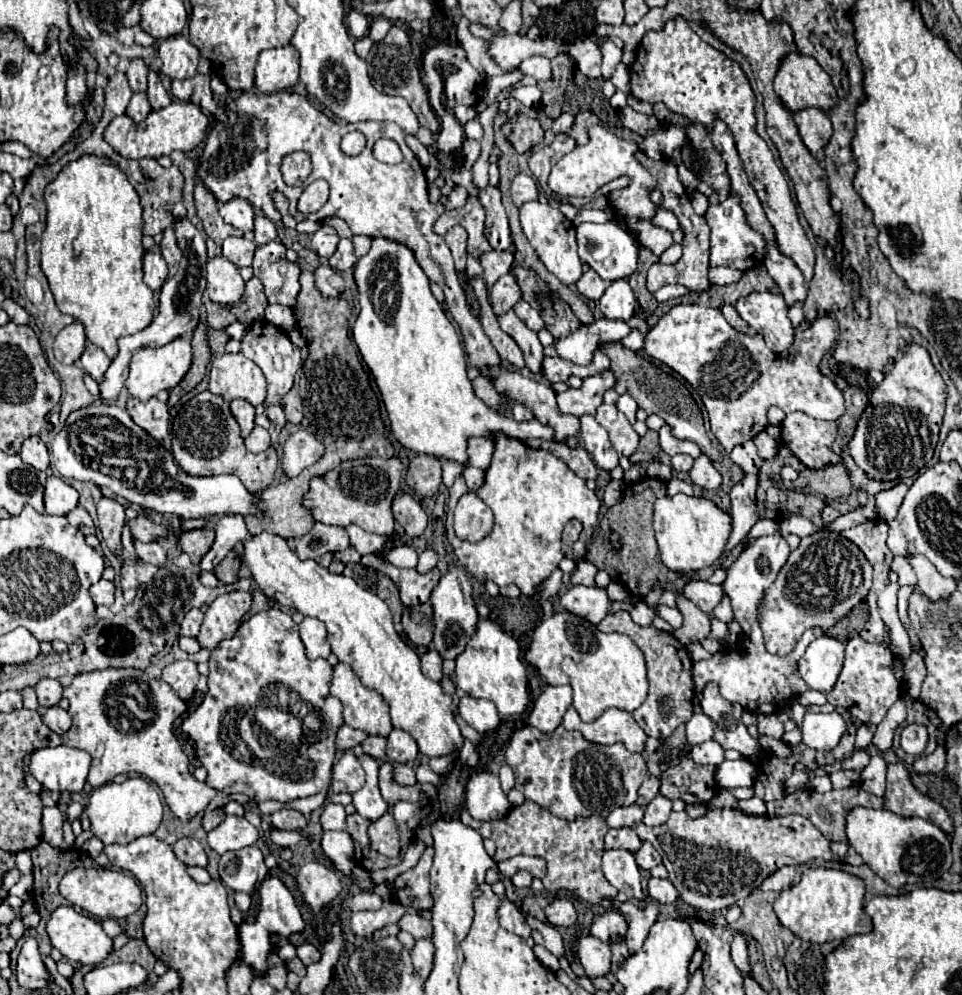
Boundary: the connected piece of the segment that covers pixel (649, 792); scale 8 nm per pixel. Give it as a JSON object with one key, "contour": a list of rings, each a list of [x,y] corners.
{"contour":[[[648,774],[648,778],[642,782],[642,786],[640,786],[640,790],[638,790],[638,800],[636,800],[636,804],[646,806],[646,804],[658,794],[658,788],[660,788],[660,780],[658,780],[656,776]]]}

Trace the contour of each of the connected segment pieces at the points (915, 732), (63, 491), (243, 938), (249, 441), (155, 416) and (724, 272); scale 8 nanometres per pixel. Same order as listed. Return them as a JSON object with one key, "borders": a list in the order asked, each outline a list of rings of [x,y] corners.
{"borders":[[[[906,724],[900,734],[900,748],[906,754],[920,756],[928,744],[928,728],[924,724]]],[[[48,476],[44,490],[44,506],[46,514],[66,516],[70,510],[78,506],[78,492],[66,480],[58,476]]],[[[242,924],[240,926],[240,958],[252,966],[256,972],[264,974],[268,970],[266,958],[272,950],[270,934],[258,924]]],[[[256,426],[256,428],[252,430],[252,434],[246,438],[246,448],[248,448],[250,452],[254,452],[254,454],[264,452],[268,446],[270,446],[270,434],[268,434],[268,430],[264,430],[262,426]]],[[[136,398],[128,400],[126,406],[132,420],[144,428],[152,438],[162,440],[168,434],[168,404],[158,398],[150,398],[148,402],[140,402]]],[[[710,268],[710,282],[724,286],[724,284],[738,282],[742,274],[744,274],[742,270],[732,270],[732,268]]]]}

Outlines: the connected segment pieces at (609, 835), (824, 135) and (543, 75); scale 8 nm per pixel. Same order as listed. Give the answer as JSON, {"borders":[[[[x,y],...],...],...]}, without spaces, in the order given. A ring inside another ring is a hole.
{"borders":[[[[624,826],[624,828],[610,828],[604,836],[604,844],[606,848],[624,848],[624,850],[630,850],[630,852],[636,852],[638,846],[642,844],[640,838],[634,834],[632,828]]],[[[804,108],[794,112],[794,122],[800,130],[804,144],[816,156],[816,152],[822,150],[832,136],[832,124],[828,112],[820,108]]],[[[532,56],[530,62],[522,62],[520,70],[532,74],[536,80],[548,80],[551,77],[551,61],[546,56]]]]}

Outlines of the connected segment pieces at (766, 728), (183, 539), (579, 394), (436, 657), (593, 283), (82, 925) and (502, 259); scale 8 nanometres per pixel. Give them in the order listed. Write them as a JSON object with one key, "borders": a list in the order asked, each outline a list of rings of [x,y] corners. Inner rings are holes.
{"borders":[[[[758,714],[756,728],[758,728],[758,734],[764,734],[764,736],[770,736],[776,740],[780,740],[784,734],[784,726],[776,718],[776,714]]],[[[204,526],[198,530],[186,530],[180,534],[180,548],[192,558],[194,564],[198,564],[202,560],[202,556],[206,554],[206,550],[210,550],[214,542],[214,528],[212,526]]],[[[604,370],[602,374],[583,379],[582,388],[568,388],[558,394],[558,406],[566,414],[584,416],[596,414],[596,408],[602,404],[602,396],[606,390],[614,388],[616,378],[612,370]]],[[[430,648],[422,656],[422,672],[432,680],[440,680],[442,678],[442,656],[434,648]]],[[[586,270],[582,274],[582,278],[576,282],[576,288],[582,296],[590,298],[590,300],[600,300],[600,296],[604,294],[604,290],[610,286],[610,280],[602,280],[594,270]]],[[[60,906],[58,910],[54,910],[52,918],[48,920],[46,930],[48,930],[48,936],[52,940],[52,946],[56,946],[62,952],[62,956],[74,964],[98,966],[108,958],[108,954],[112,952],[112,946],[114,946],[112,938],[102,930],[98,920],[84,916],[84,914],[78,914],[70,906]]],[[[498,250],[486,252],[480,258],[480,264],[484,268],[484,282],[486,282],[486,286],[492,288],[500,276],[508,274],[510,268],[512,268],[512,262],[514,262],[512,252],[498,252]]]]}

